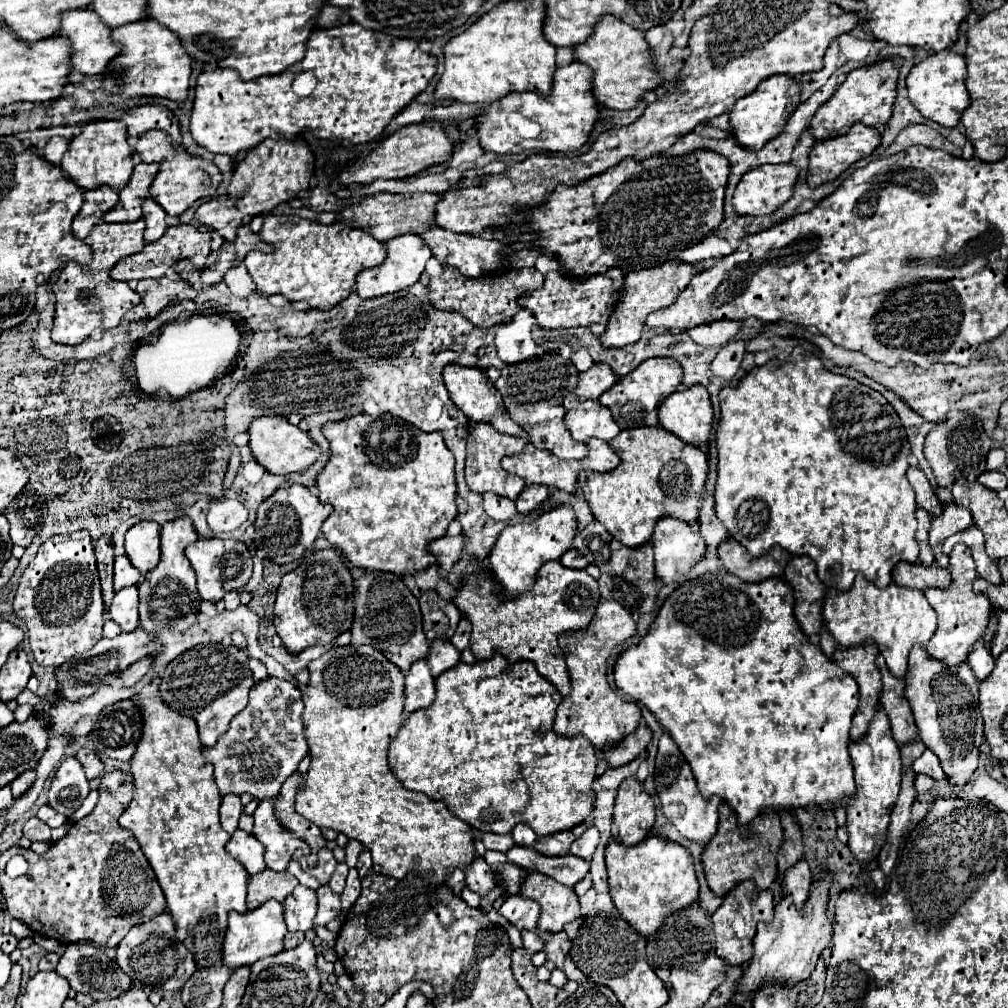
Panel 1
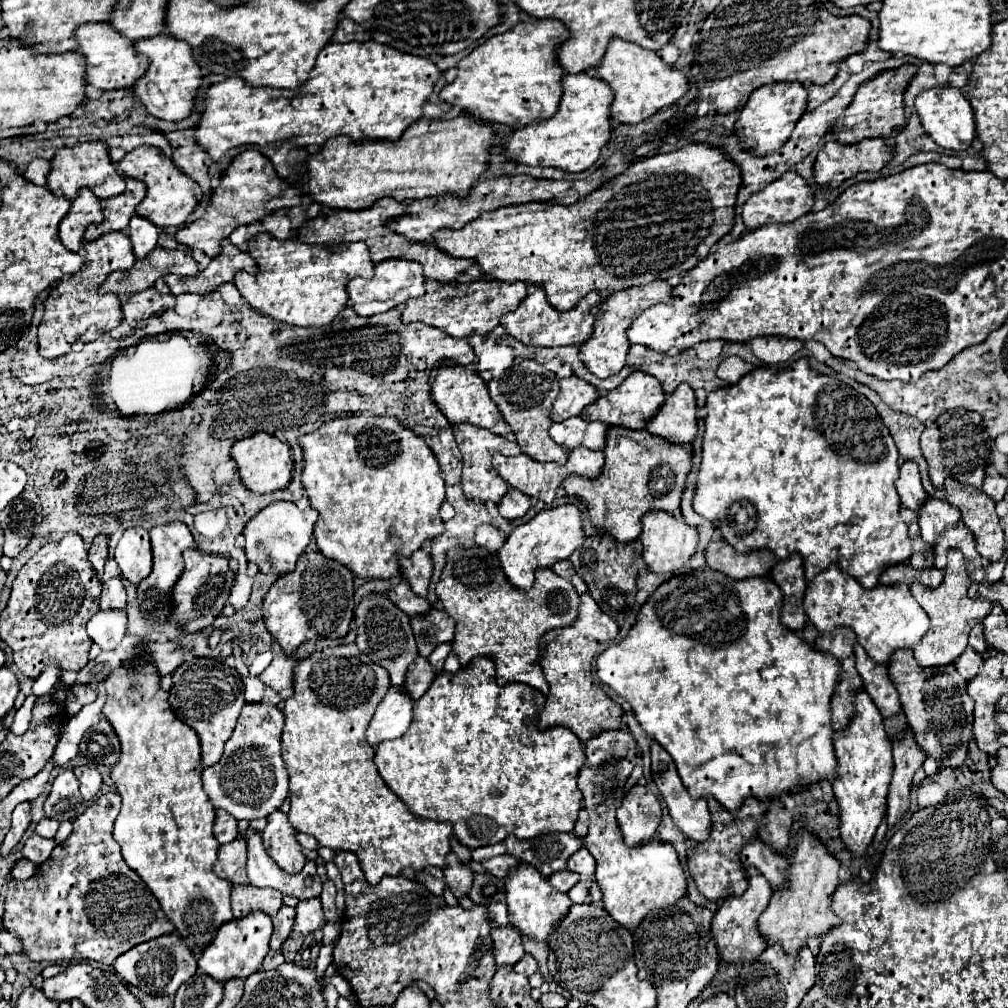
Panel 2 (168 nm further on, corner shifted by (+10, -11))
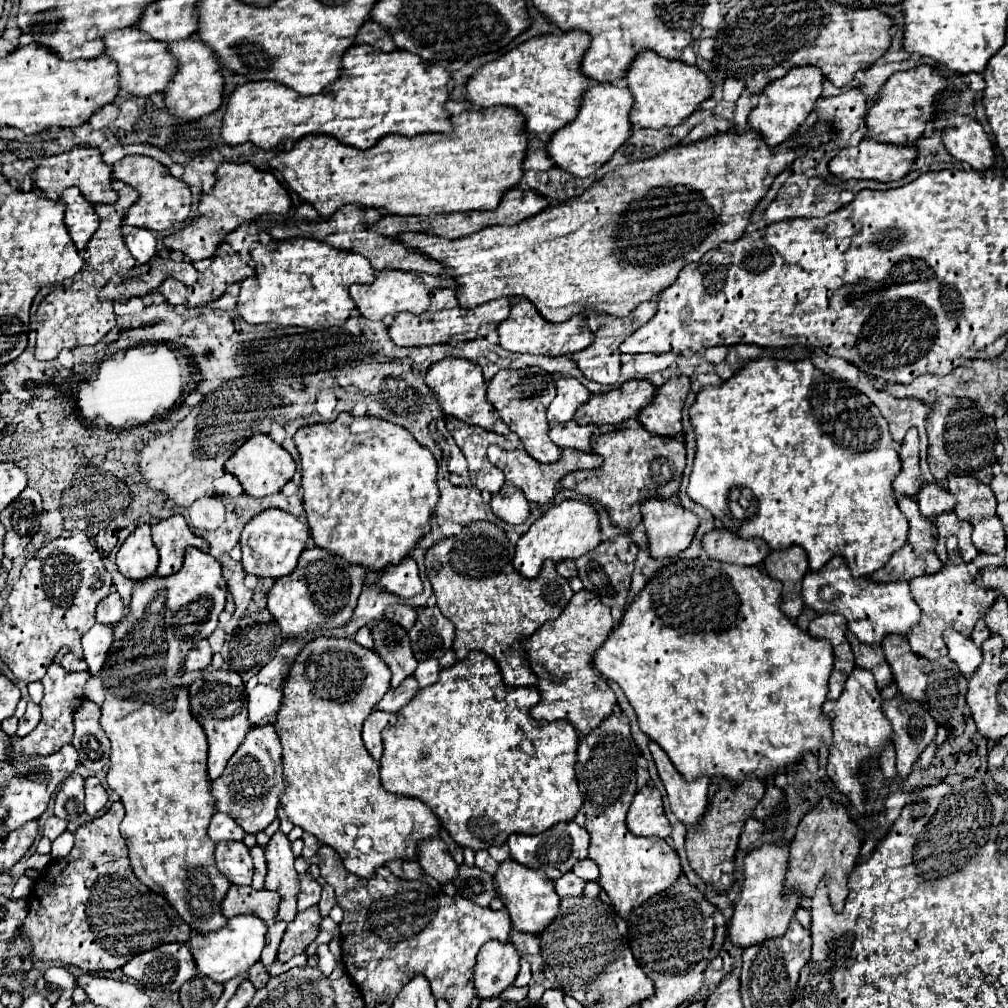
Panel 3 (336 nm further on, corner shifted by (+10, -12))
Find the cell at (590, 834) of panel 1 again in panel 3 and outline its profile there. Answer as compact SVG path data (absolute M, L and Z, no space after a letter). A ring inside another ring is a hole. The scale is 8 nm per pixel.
M590 858L576 862L576 866L574 866L572 872L574 872L576 876L580 876L582 880L586 880L586 882L590 882L590 880L598 880L598 866L596 866Z

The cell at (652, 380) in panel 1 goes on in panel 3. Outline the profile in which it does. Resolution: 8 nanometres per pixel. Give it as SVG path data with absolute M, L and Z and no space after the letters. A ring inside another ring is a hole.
M626 380L620 388L610 390L606 394L592 394L588 402L584 402L576 410L576 424L620 424L628 418L636 418L638 412L654 398L656 388L648 380Z

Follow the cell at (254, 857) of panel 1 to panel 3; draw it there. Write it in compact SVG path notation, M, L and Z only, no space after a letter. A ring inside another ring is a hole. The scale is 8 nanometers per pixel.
M218 842L216 866L232 884L248 886L252 882L254 866L252 866L250 850L246 848L244 842Z

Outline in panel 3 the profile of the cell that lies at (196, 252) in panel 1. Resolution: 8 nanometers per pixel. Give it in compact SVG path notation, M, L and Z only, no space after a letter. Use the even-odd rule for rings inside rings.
M154 256L152 262L132 268L128 274L114 276L100 292L98 300L128 300L132 296L146 296L154 292L166 278L176 278L182 284L194 284L198 272L190 262L174 262Z

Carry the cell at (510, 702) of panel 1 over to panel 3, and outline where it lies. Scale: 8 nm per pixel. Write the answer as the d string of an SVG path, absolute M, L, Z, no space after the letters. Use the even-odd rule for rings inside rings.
M470 652L464 660L456 660L452 666L444 668L440 672L440 678L436 684L426 686L420 690L400 712L398 722L394 726L388 726L382 732L384 738L384 754L380 760L380 778L382 786L388 792L402 794L402 796L414 796L420 802L424 802L440 820L440 824L450 832L456 844L470 846L472 850L488 850L490 846L502 846L510 834L540 834L548 828L552 828L558 822L570 822L578 814L582 806L582 794L574 776L574 762L576 762L576 748L578 748L578 732L568 720L556 720L556 722L536 722L530 716L532 706L538 702L538 688L536 686L524 686L524 688L512 688L502 682L502 674L498 664L484 652ZM530 740L534 746L534 756L522 752L520 742Z

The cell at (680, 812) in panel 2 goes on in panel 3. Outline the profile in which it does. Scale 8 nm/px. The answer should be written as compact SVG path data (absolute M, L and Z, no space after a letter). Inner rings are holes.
M650 742L650 752L656 762L658 774L666 786L672 812L678 816L678 820L682 824L694 826L696 822L700 822L702 812L708 804L706 796L708 796L708 782L710 780L706 776L700 776L692 782L686 782L682 778L682 774L670 762L666 752L656 742Z

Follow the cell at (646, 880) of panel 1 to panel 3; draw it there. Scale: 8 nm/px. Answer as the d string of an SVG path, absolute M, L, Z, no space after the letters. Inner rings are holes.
M612 714L596 730L582 736L578 744L576 778L584 794L584 828L590 834L590 860L600 868L600 886L610 896L620 916L628 916L640 902L672 886L680 876L680 860L674 846L660 838L634 836L626 826L626 812L636 794L638 746L630 736L628 716Z

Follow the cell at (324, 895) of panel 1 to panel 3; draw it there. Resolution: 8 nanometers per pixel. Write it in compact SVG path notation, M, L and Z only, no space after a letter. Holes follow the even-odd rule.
M318 906L298 912L294 922L290 922L284 932L284 938L278 948L278 962L288 962L292 956L302 954L316 940L320 932L320 922L322 916L318 912Z

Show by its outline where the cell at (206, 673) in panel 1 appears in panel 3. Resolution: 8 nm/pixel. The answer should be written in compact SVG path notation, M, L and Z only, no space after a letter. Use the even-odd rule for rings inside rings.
M214 670L208 672L208 680L194 680L190 686L190 706L194 718L202 724L208 736L208 778L216 780L222 776L226 762L232 758L232 754L238 750L238 746L244 742L250 722L246 712L246 694L244 694L244 682L240 674L226 672L226 670Z

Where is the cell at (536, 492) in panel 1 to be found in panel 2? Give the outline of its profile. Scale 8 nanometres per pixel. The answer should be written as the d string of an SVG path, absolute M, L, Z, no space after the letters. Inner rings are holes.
M512 489L512 491L500 501L498 509L500 509L500 515L502 515L504 519L510 519L510 521L512 521L512 519L522 517L522 515L530 509L530 499L524 497L524 493L516 493L516 489Z

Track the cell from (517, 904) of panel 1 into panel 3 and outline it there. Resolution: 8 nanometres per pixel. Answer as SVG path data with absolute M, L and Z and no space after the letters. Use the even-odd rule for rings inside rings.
M496 940L486 942L478 954L474 966L474 988L480 1000L498 998L508 986L512 986L520 968L520 956L516 948L500 944Z

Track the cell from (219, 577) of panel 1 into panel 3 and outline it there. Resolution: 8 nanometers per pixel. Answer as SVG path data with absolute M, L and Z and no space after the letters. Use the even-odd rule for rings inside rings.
M188 548L186 550L186 556L184 556L184 566L176 574L170 574L166 578L148 576L142 582L136 582L136 586L132 590L130 612L124 616L124 620L120 620L114 626L114 642L112 642L112 646L108 650L108 656L104 660L104 666L102 666L100 674L98 674L102 678L102 684L104 684L104 690L106 690L106 700L102 704L100 726L102 726L102 730L106 732L106 736L110 738L110 744L112 744L112 750L110 750L110 772L106 776L106 782L108 782L110 790L114 790L120 796L120 800L122 800L122 804L126 808L126 816L124 816L124 820L120 824L120 834L126 840L134 874L144 884L148 884L150 890L162 894L176 908L176 912L180 914L180 918L184 922L188 922L188 926L192 926L194 932L200 932L200 934L212 932L212 930L220 930L228 922L220 914L220 902L222 902L222 898L224 898L230 882L228 882L228 878L224 878L224 874L218 872L216 862L214 862L214 846L216 844L206 834L208 824L210 824L210 818L216 812L216 802L214 802L212 794L210 794L210 782L208 782L208 776L206 776L208 742L206 742L204 728L198 724L198 720L194 720L194 716L190 712L190 698L188 698L190 688L188 686L180 686L180 674L182 674L180 670L184 668L186 654L194 648L194 644L198 640L202 640L202 638L208 638L214 632L214 628L218 626L218 614L224 610L224 598L226 598L226 582L222 578L222 566L220 566L220 562L214 560L210 554L204 554L198 548Z

